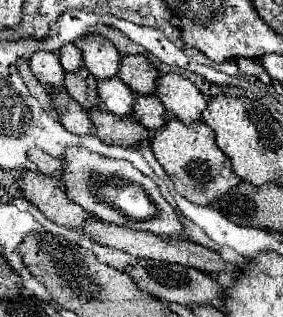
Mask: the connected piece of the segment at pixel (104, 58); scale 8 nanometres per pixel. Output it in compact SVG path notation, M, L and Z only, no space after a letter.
M87 34L83 38L83 60L85 60L85 68L101 78L113 78L119 74L119 64L121 64L121 54L117 52L117 48L103 36L99 34Z

